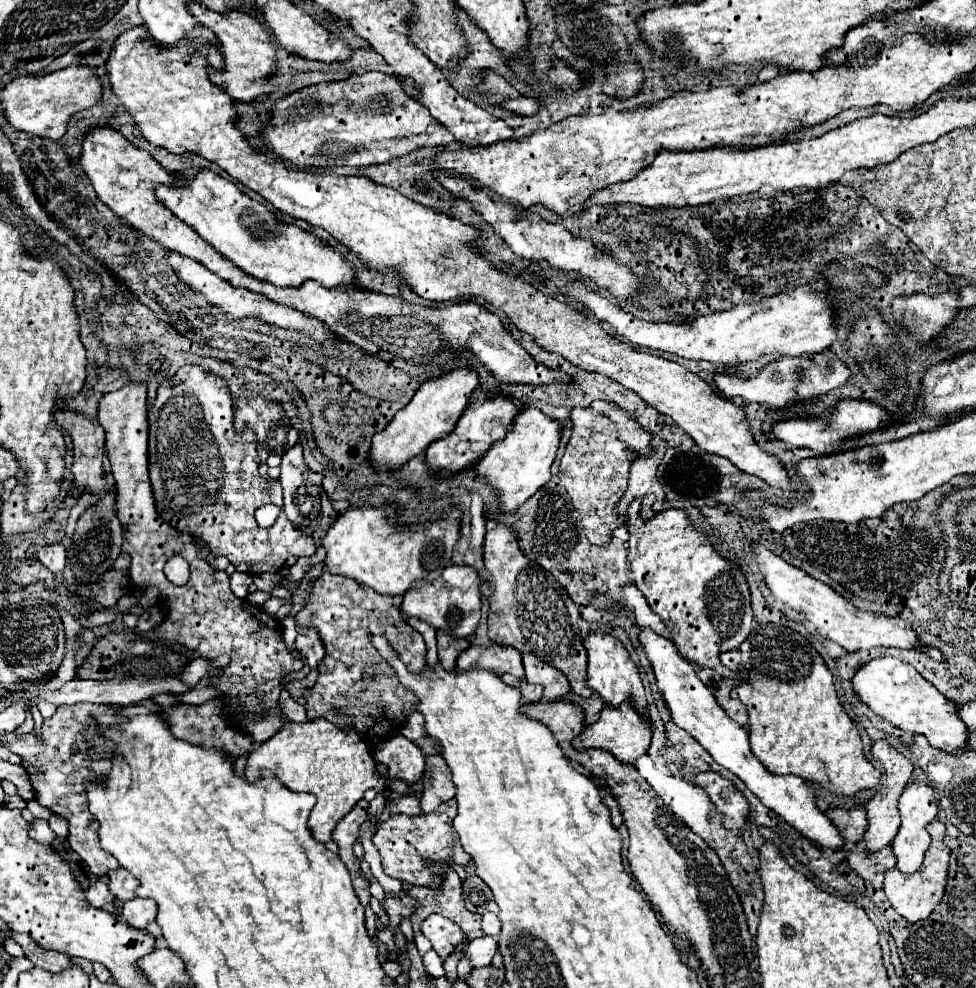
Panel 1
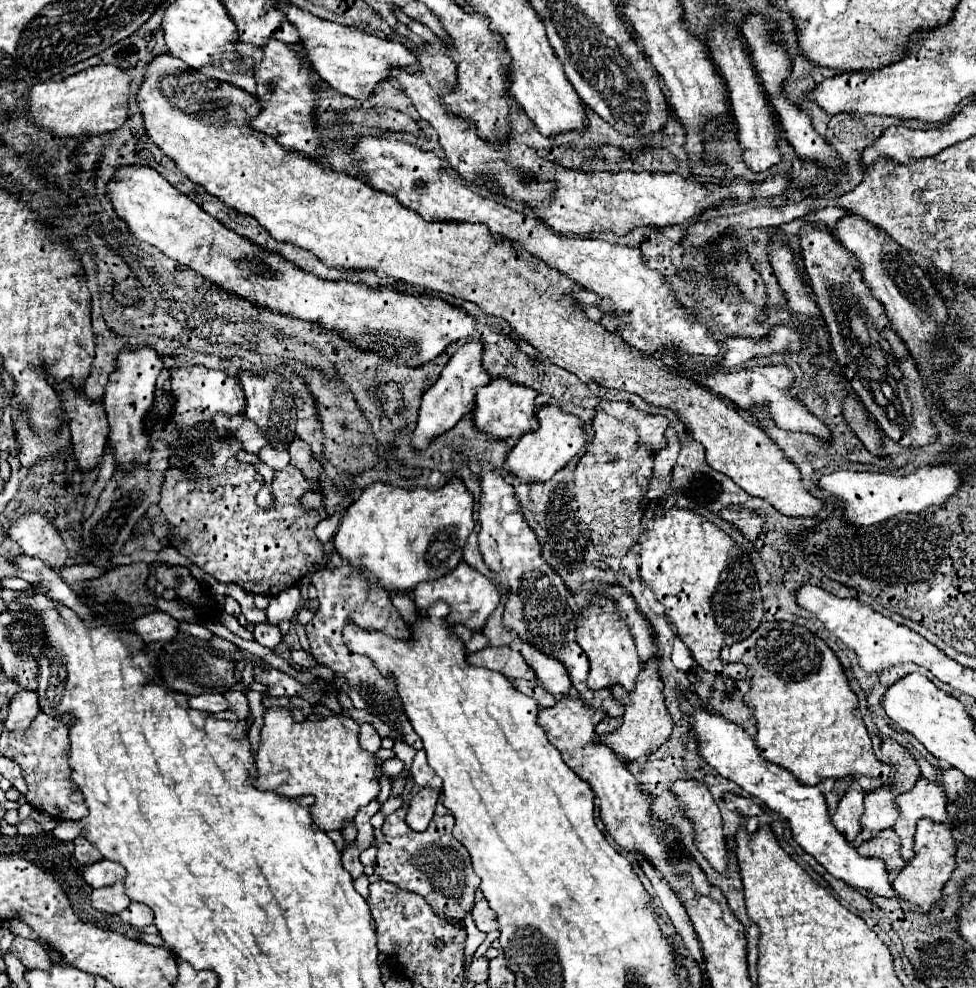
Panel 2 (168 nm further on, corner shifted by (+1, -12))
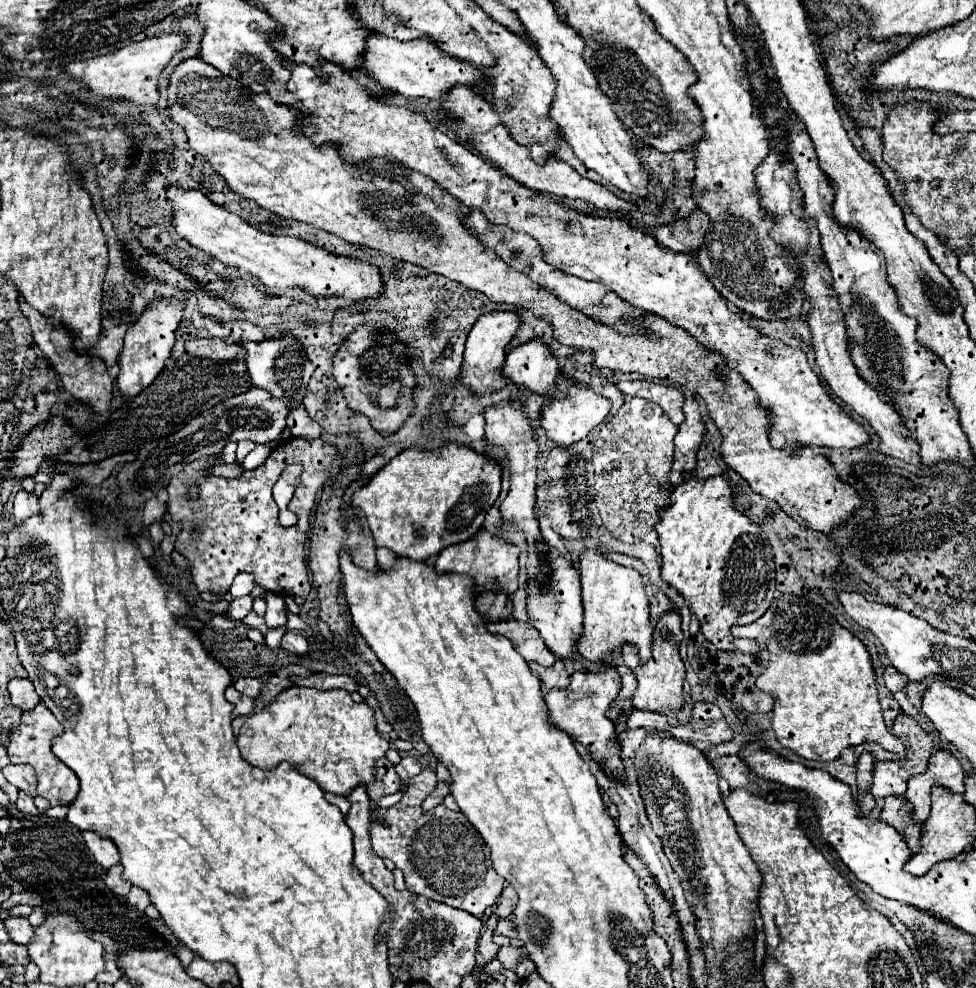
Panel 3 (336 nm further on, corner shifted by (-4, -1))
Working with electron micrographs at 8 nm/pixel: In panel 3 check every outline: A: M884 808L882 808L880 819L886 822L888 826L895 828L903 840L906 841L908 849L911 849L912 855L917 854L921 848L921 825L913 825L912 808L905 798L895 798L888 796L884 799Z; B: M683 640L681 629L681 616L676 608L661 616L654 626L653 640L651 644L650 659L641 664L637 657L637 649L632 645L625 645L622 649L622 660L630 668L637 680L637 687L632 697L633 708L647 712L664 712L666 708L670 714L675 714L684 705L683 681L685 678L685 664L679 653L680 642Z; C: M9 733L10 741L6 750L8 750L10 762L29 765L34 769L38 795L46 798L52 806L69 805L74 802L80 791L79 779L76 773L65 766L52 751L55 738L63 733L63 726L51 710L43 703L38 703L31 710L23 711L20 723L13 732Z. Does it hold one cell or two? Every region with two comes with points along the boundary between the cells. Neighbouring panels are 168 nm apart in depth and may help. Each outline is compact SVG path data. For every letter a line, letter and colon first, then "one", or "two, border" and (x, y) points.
A: one
B: one
C: one

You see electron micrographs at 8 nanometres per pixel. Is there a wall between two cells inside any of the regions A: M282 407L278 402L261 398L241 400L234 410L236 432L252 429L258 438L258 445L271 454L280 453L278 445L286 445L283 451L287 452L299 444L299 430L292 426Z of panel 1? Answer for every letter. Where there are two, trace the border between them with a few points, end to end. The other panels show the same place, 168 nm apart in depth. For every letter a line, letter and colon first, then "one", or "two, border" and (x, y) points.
A: one

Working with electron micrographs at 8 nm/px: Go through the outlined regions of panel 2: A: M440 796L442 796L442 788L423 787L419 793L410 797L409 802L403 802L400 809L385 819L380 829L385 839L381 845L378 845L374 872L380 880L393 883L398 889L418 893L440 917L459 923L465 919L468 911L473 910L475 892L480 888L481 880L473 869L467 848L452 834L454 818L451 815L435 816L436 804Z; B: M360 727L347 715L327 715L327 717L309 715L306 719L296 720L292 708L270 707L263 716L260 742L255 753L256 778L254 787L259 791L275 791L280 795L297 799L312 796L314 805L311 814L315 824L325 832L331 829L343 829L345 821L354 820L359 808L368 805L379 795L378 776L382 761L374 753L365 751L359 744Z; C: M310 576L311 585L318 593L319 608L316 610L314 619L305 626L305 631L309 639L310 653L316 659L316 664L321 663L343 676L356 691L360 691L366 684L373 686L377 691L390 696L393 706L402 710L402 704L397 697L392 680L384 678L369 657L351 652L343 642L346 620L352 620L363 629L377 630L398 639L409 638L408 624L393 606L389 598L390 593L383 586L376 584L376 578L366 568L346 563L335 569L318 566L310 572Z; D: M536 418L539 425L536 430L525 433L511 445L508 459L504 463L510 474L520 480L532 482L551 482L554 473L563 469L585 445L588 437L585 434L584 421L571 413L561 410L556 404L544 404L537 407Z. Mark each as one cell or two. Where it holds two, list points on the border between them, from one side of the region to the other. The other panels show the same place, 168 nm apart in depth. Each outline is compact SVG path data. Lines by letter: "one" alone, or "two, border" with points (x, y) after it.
A: two, border (409, 802), (407, 804), (405, 821), (415, 830), (423, 830), (434, 815)
B: one
C: one
D: one

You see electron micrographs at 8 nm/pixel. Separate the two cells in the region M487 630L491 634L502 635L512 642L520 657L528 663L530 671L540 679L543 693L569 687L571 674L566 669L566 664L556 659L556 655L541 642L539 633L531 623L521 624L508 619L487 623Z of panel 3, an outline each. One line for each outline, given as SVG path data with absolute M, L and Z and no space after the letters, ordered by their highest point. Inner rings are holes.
M508 619L487 623L487 630L491 634L508 638L526 663L538 663L548 667L552 666L556 660L556 655L548 650L544 642L541 642L539 633L531 623L521 624Z
M556 659L552 666L544 667L538 663L528 663L530 671L540 679L543 693L553 689L564 690L569 687L571 674L566 669L566 664Z

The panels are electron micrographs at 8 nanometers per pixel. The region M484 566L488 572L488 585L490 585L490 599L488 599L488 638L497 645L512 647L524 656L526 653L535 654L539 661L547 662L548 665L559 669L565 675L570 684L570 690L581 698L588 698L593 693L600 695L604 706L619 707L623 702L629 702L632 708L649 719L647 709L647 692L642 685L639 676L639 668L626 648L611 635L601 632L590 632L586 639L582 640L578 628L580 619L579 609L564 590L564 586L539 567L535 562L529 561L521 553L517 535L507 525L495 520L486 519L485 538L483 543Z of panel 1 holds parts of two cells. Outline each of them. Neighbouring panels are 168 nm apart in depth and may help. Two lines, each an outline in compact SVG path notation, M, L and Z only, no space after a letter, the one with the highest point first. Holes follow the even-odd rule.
M486 519L485 538L483 543L484 566L488 572L488 585L490 585L490 599L488 599L488 638L497 645L512 647L524 656L526 653L535 654L539 661L547 662L548 665L559 669L565 675L570 684L570 690L581 698L588 698L593 691L587 685L587 653L583 640L580 637L578 619L579 609L564 590L564 586L539 567L535 562L529 561L521 553L517 535L507 525L495 520Z
M590 632L583 640L587 653L587 685L588 688L600 695L604 706L619 707L623 702L629 702L632 708L644 717L649 719L647 709L647 692L642 685L639 676L639 668L626 648L611 635L601 632Z

